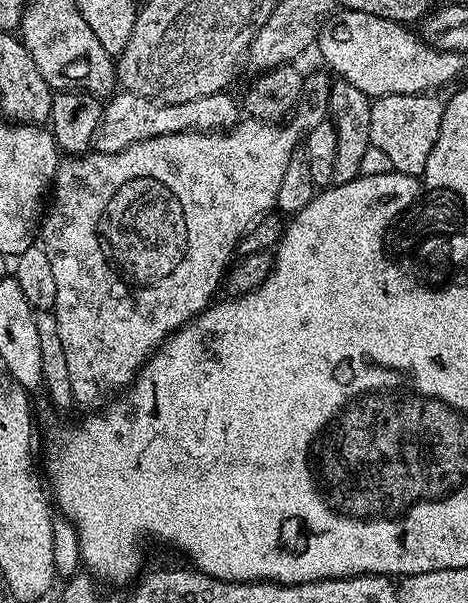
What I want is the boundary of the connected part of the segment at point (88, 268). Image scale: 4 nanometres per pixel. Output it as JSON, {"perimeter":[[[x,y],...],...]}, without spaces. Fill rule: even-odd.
{"perimeter":[[[309,74],[305,78],[300,101],[283,125],[252,125],[256,127],[237,125],[226,131],[183,131],[162,137],[150,137],[118,153],[102,153],[97,150],[95,153],[84,153],[79,157],[61,158],[54,180],[56,196],[52,199],[52,208],[49,211],[47,208],[42,219],[42,239],[44,235],[42,246],[45,253],[49,255],[51,268],[54,271],[57,289],[54,314],[58,321],[58,333],[62,333],[62,353],[66,353],[72,397],[77,404],[81,403],[84,407],[90,406],[91,403],[99,404],[100,391],[115,392],[117,389],[127,388],[135,379],[137,371],[164,344],[165,339],[172,336],[180,327],[186,326],[213,302],[212,294],[216,290],[218,292],[221,290],[222,280],[237,254],[240,239],[261,216],[269,214],[276,207],[282,177],[285,176],[286,165],[289,164],[291,155],[301,146],[304,136],[310,129],[314,129],[314,125],[323,123],[329,118],[334,79],[331,74],[323,74],[312,76]]]}

